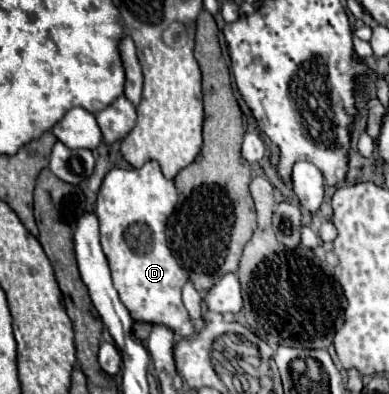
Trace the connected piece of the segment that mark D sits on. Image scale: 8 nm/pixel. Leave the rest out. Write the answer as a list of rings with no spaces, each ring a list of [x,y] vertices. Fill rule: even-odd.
[[[149,161],[141,169],[111,169],[105,175],[103,185],[97,193],[95,215],[99,219],[101,245],[103,245],[103,253],[111,267],[113,285],[119,291],[121,303],[129,309],[131,317],[135,321],[143,321],[143,323],[165,325],[173,333],[177,333],[181,337],[189,337],[195,333],[195,327],[193,327],[193,321],[191,321],[183,301],[181,301],[181,289],[183,289],[185,281],[189,279],[189,275],[173,257],[173,253],[167,245],[167,235],[165,235],[167,219],[175,211],[177,199],[179,199],[179,193],[175,189],[173,181],[163,177],[159,163]]]

